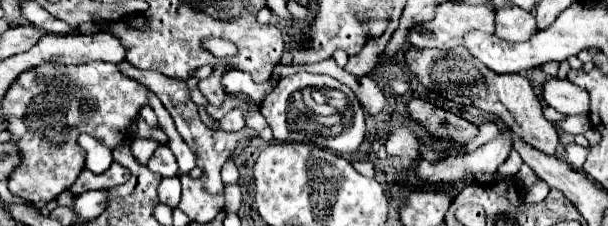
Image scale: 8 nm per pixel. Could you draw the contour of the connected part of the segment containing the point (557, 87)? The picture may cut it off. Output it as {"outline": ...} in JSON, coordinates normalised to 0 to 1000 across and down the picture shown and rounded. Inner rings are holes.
{"outline":[[[901,345],[891,407],[901,469],[914,478],[921,504],[931,513],[967,513],[970,504],[970,416],[934,363],[918,345]]]}

